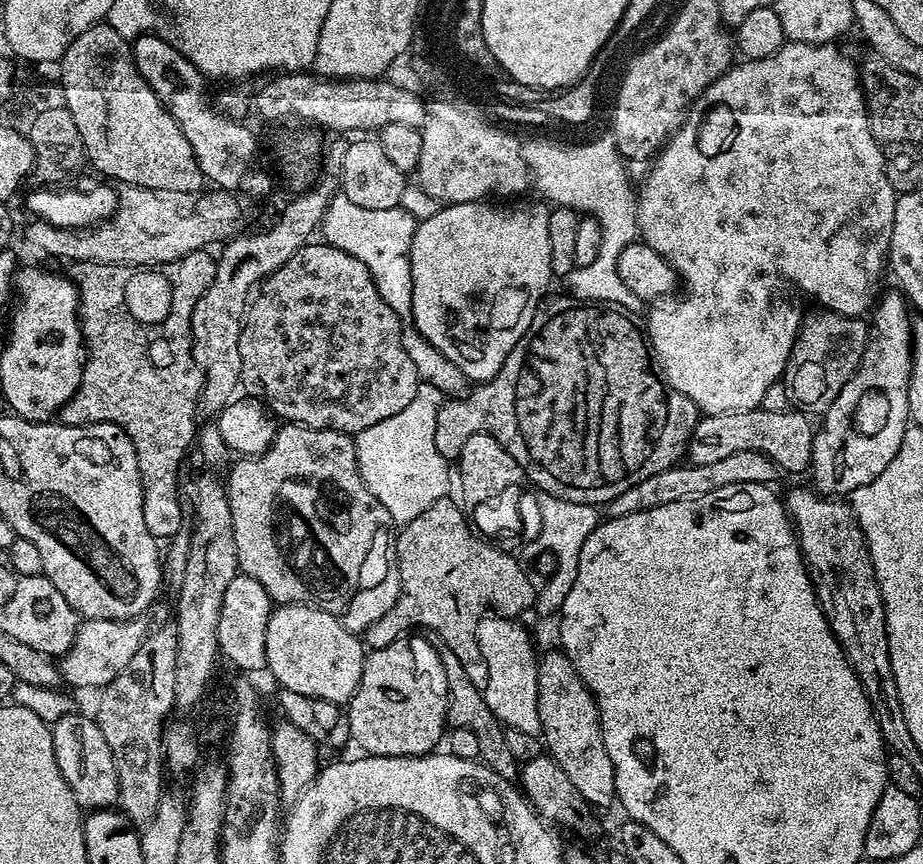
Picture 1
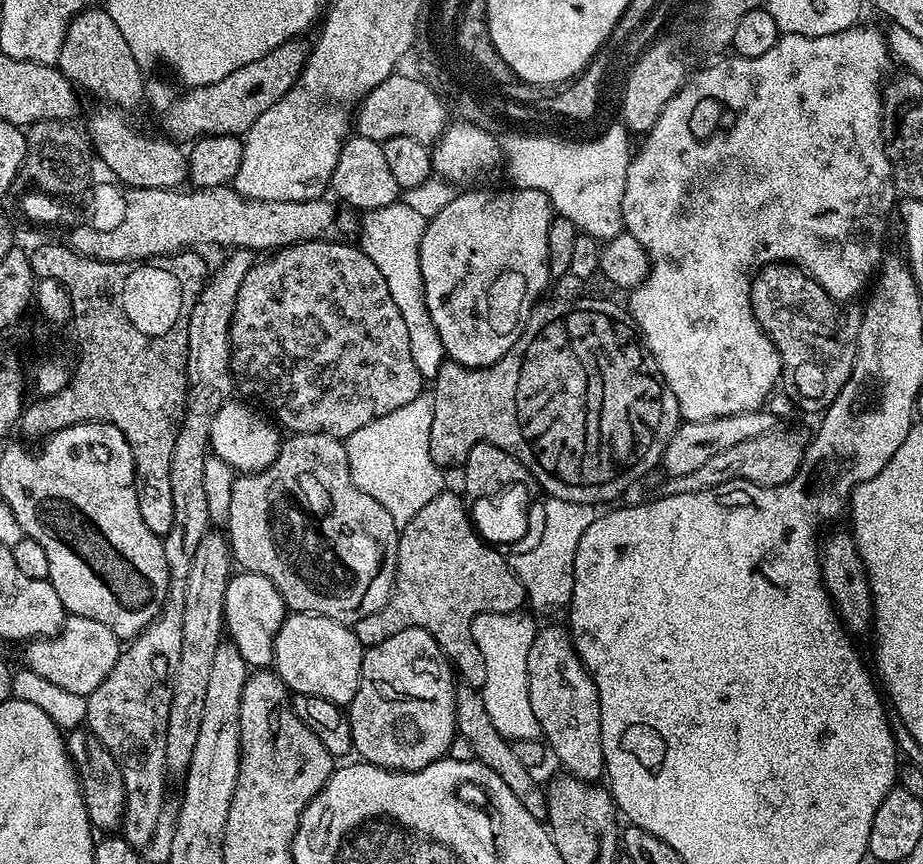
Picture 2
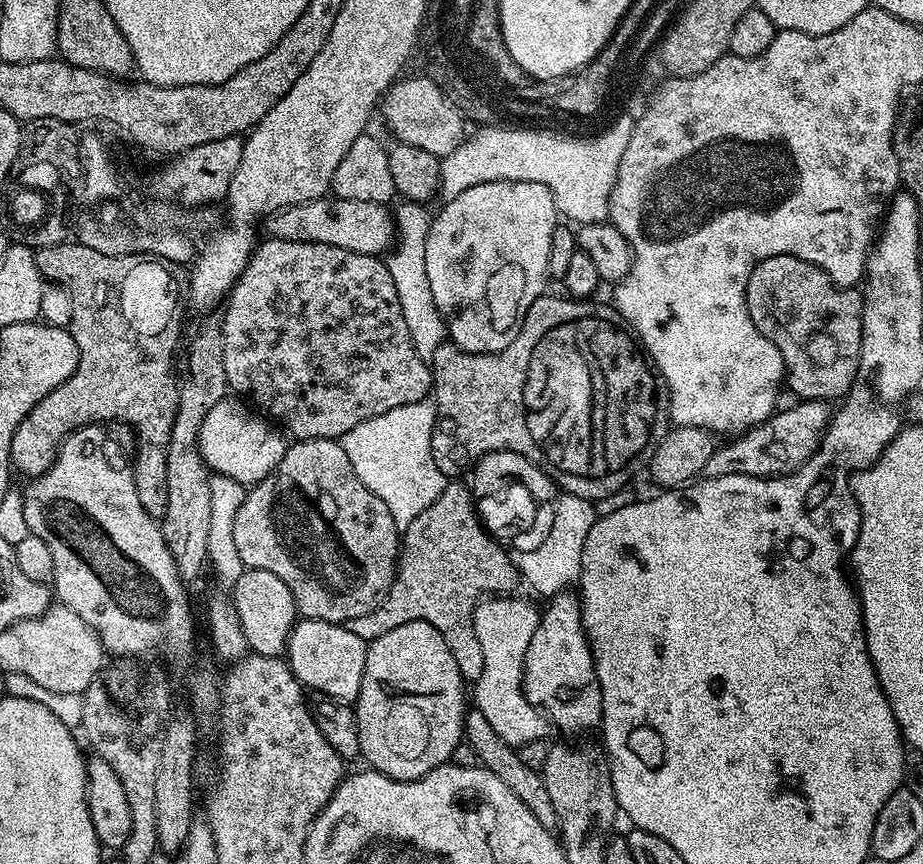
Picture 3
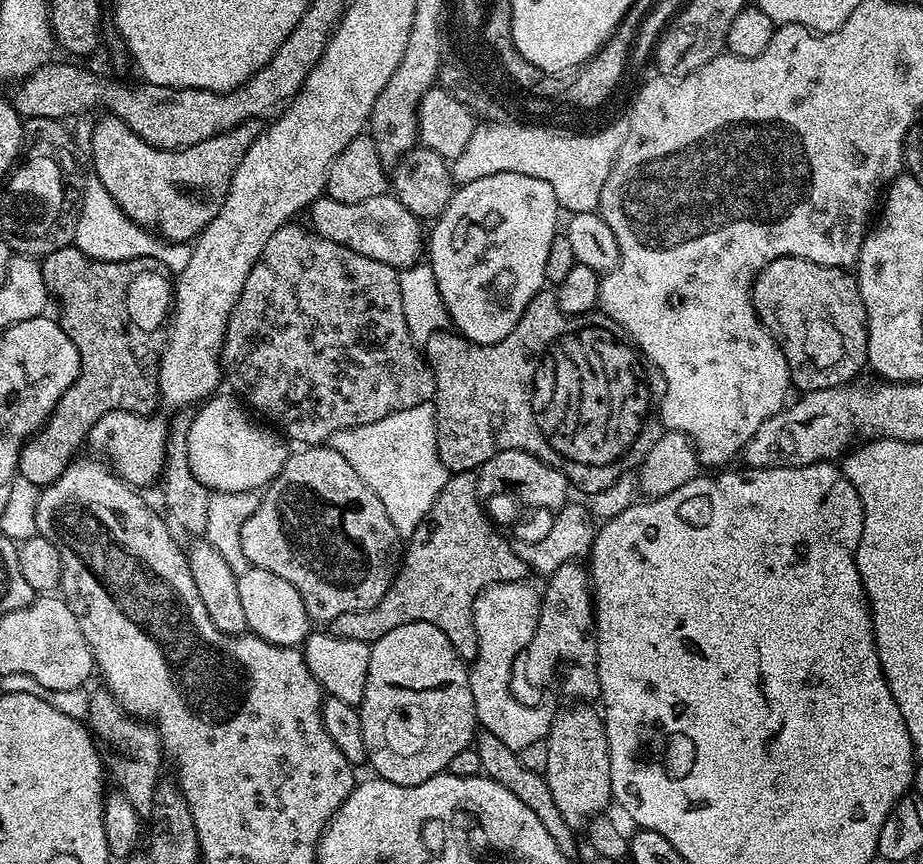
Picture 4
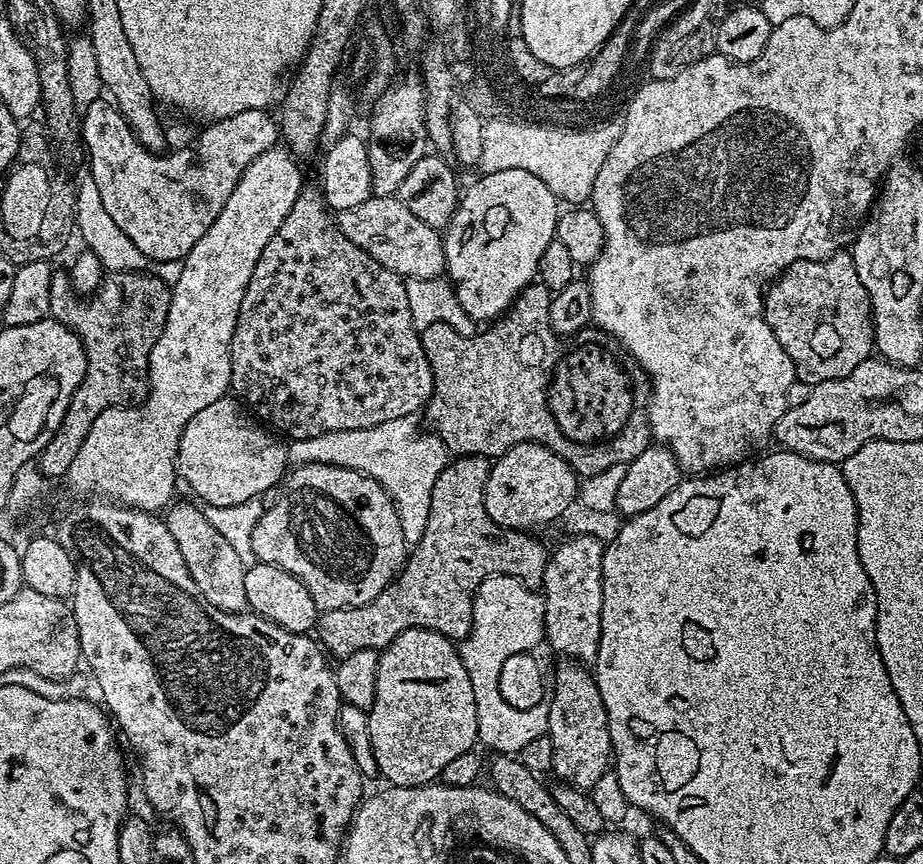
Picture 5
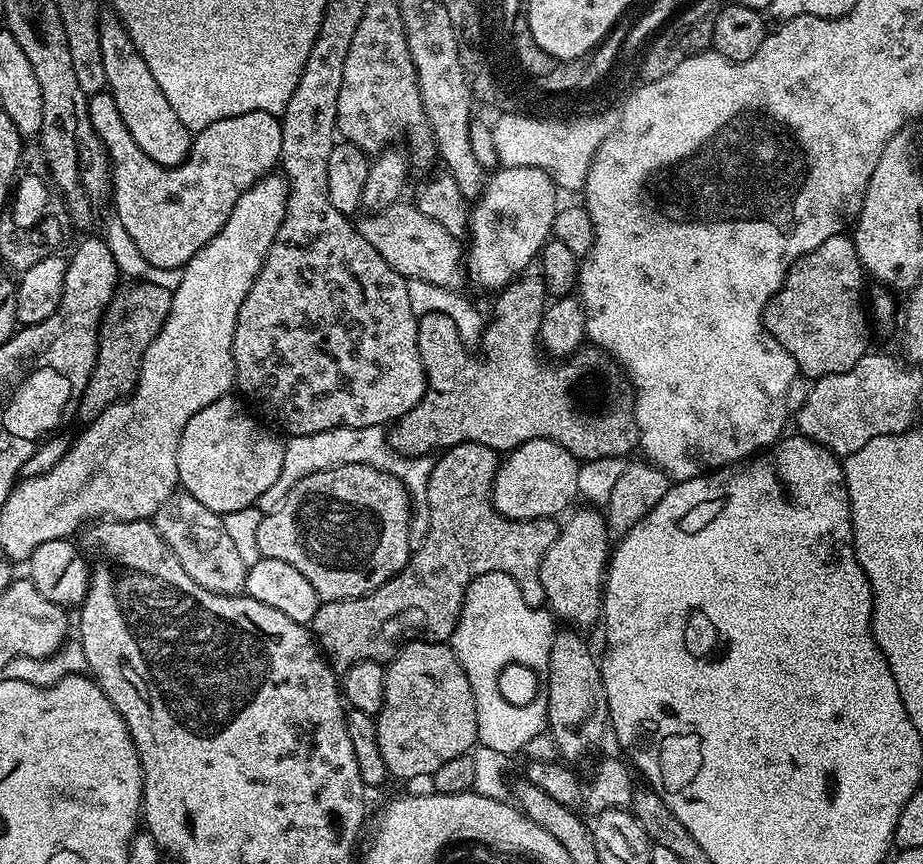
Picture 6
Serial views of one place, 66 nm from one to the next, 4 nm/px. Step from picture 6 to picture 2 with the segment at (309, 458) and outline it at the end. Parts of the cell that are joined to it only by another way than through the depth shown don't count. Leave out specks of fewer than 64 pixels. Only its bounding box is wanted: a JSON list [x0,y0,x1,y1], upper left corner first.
[344,390,446,526]

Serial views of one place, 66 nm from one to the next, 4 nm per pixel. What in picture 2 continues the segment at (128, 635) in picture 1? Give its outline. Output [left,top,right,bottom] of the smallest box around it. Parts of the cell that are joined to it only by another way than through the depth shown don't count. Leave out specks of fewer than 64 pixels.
[23,615,122,696]

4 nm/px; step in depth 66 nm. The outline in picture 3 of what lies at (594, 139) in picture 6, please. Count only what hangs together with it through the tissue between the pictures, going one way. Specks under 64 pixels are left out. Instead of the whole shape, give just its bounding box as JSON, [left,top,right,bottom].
[438,119,632,226]

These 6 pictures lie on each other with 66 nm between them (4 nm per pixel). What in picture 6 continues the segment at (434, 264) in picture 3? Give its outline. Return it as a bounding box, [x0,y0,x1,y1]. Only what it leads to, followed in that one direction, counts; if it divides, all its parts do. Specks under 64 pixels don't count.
[466,168,558,290]

